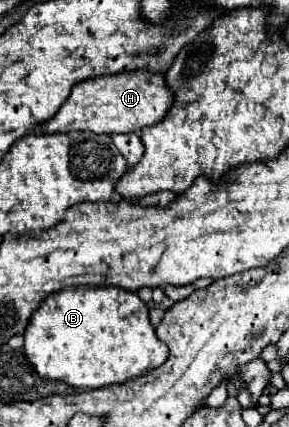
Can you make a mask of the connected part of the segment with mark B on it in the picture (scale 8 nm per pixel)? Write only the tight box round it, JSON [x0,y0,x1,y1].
[24,286,168,390]

